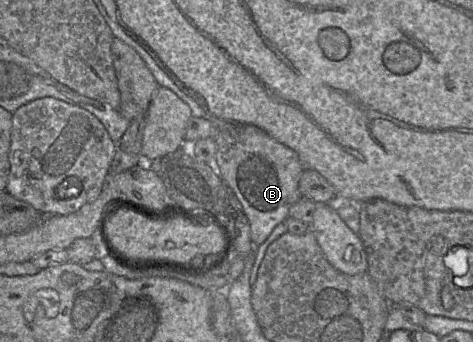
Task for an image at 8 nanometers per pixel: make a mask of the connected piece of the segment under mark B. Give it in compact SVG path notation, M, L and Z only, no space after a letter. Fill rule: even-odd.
M214 118L216 170L223 185L232 189L250 224L251 240L261 245L273 229L289 217L289 209L302 198L298 185L303 171L297 153L257 126Z

